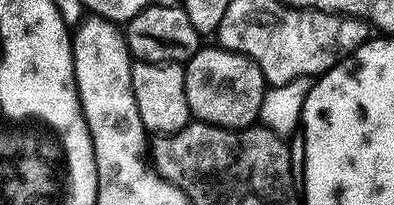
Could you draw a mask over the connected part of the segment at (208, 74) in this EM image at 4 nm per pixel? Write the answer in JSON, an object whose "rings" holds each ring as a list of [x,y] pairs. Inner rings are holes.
{"rings":[[[201,46],[184,64],[186,78],[186,102],[192,116],[201,124],[213,124],[219,128],[251,128],[259,121],[266,81],[262,70],[250,58],[237,52],[228,52],[219,46]]]}

